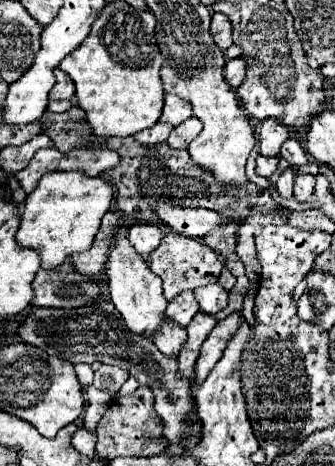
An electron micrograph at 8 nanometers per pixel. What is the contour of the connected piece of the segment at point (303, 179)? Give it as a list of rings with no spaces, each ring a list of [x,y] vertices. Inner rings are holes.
[[[296,176],[294,182],[294,198],[298,202],[306,202],[314,194],[314,176]]]

